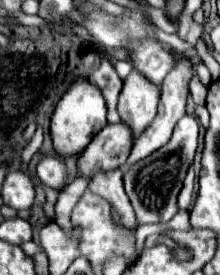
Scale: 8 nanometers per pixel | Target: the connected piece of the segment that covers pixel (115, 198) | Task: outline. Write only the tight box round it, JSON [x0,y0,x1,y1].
[88,168,138,230]

